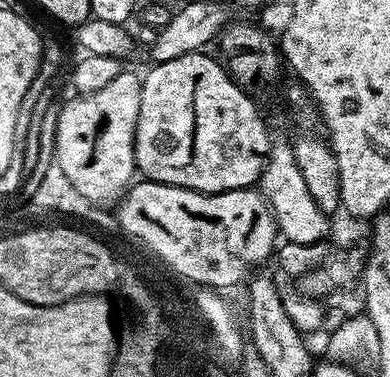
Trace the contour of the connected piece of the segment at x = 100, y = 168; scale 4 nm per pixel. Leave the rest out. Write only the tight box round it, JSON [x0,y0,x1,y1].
[55,70,142,209]

